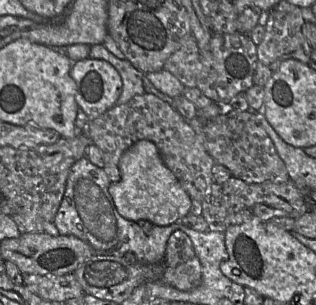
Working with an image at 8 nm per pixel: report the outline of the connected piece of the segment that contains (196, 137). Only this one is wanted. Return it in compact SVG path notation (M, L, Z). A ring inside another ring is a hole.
M145 92L124 104L116 104L101 116L90 120L81 131L101 150L103 169L110 182L120 180L119 161L123 153L136 142L149 140L155 143L164 164L192 200L202 202L214 183L213 167L216 161L207 152L200 134L173 106L153 94Z

